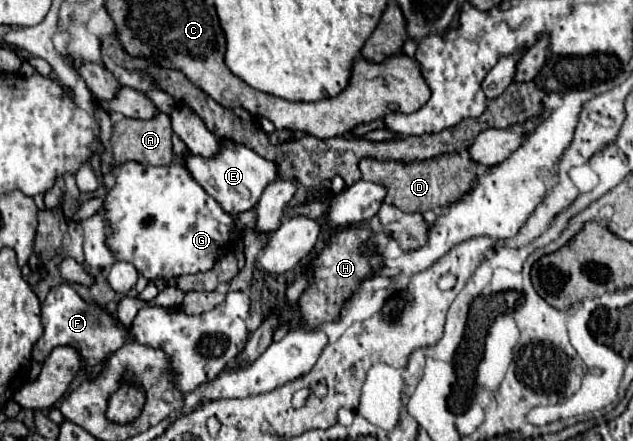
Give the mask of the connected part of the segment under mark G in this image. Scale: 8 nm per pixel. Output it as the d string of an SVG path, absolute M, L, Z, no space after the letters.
M122 164L104 208L114 228L114 236L108 244L116 252L116 260L134 264L138 273L150 280L164 276L170 282L182 274L206 272L228 248L228 230L234 224L234 218L192 180L182 164Z

